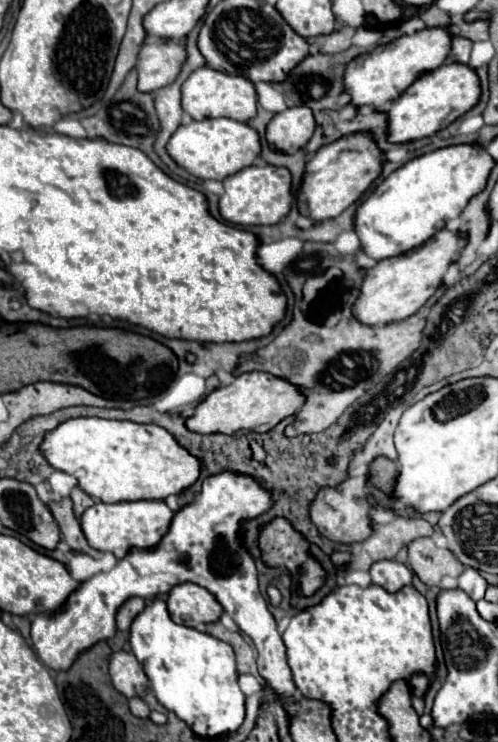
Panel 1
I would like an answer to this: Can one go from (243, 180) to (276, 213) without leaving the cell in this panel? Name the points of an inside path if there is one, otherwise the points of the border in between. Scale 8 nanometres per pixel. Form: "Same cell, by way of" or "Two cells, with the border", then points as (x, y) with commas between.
Same cell, by way of (265, 213)

